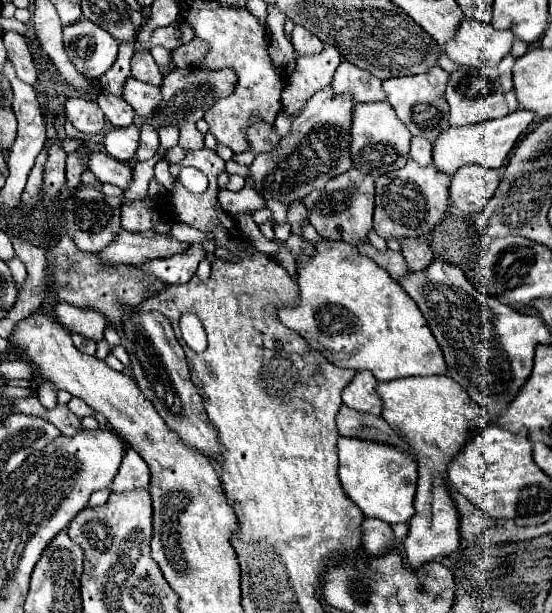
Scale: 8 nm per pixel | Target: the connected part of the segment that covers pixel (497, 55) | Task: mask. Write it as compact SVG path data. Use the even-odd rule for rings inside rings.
M464 19L458 27L456 39L446 43L446 53L462 67L480 69L484 65L500 63L510 53L512 43L512 31L498 31L476 19Z

